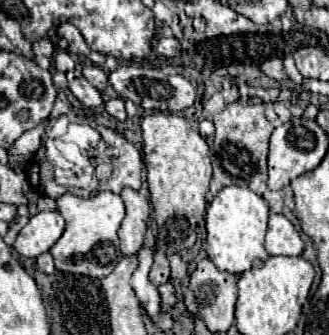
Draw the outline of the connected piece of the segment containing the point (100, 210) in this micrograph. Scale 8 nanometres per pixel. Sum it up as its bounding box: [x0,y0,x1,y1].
[50,192,124,278]

